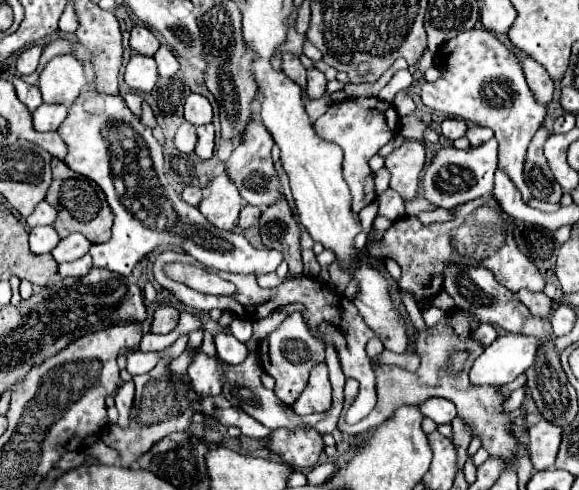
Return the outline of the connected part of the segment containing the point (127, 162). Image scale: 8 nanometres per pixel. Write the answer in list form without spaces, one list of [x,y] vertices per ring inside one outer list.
[[[93,88],[83,92],[69,108],[69,116],[57,132],[69,148],[65,164],[73,172],[101,186],[115,216],[111,240],[93,244],[89,250],[95,268],[131,276],[133,266],[159,246],[181,248],[207,268],[237,274],[259,276],[275,272],[275,268],[285,260],[279,250],[257,250],[243,234],[223,232],[211,226],[197,208],[179,198],[163,174],[161,144],[153,138],[151,128],[131,116],[131,110],[127,110],[121,96],[99,94]]]

